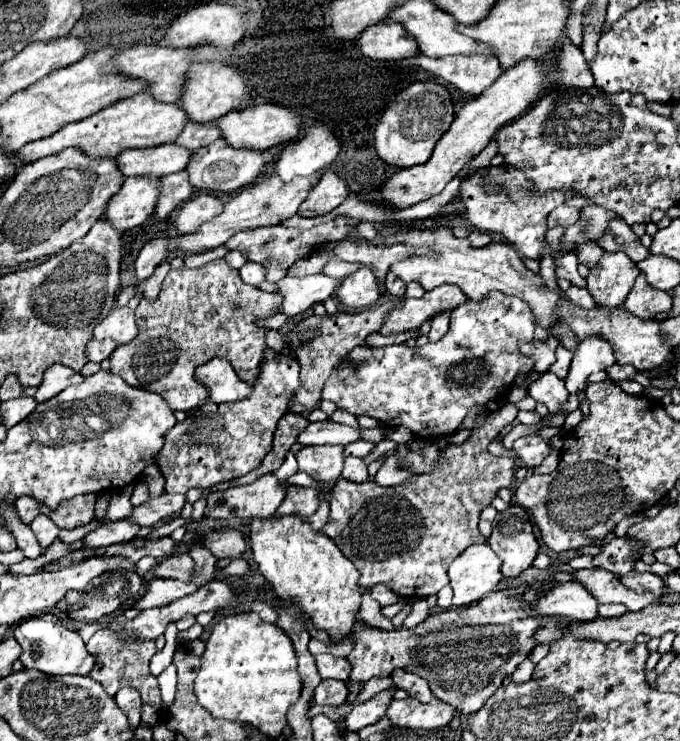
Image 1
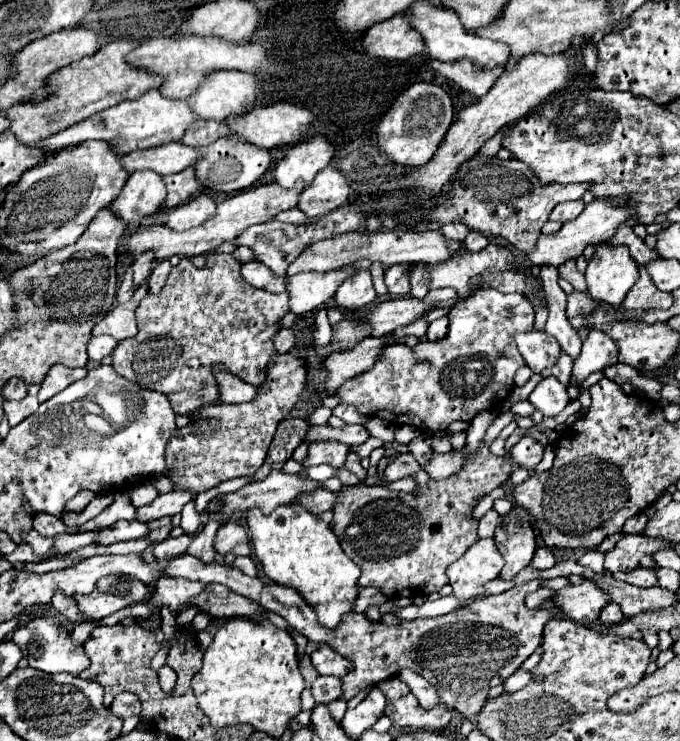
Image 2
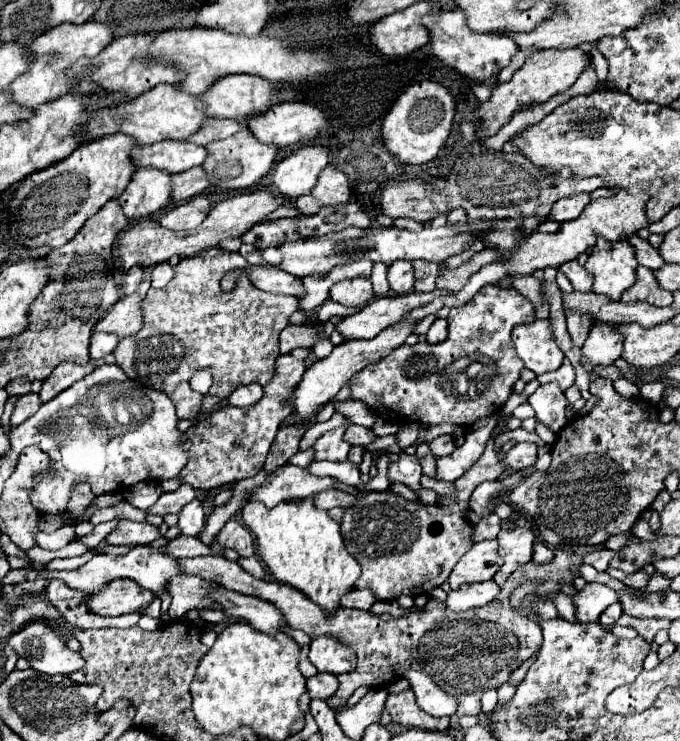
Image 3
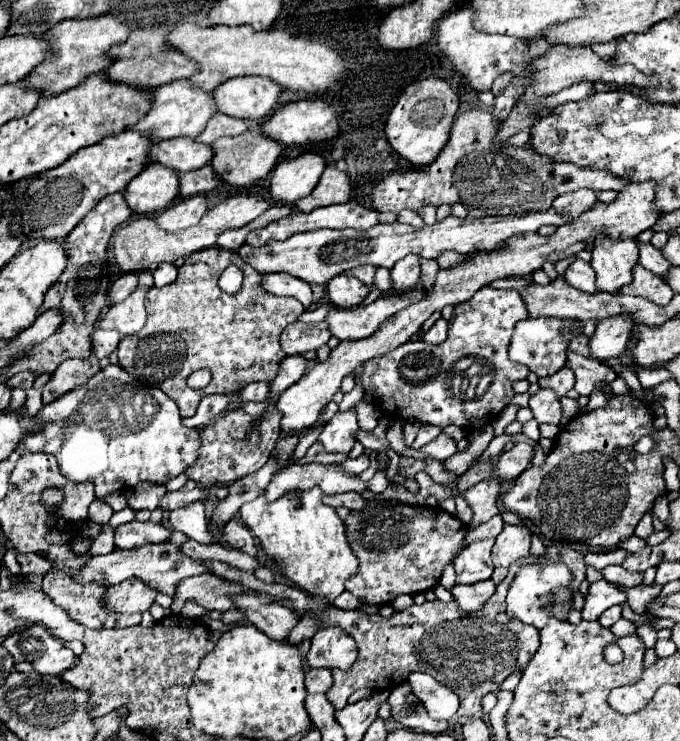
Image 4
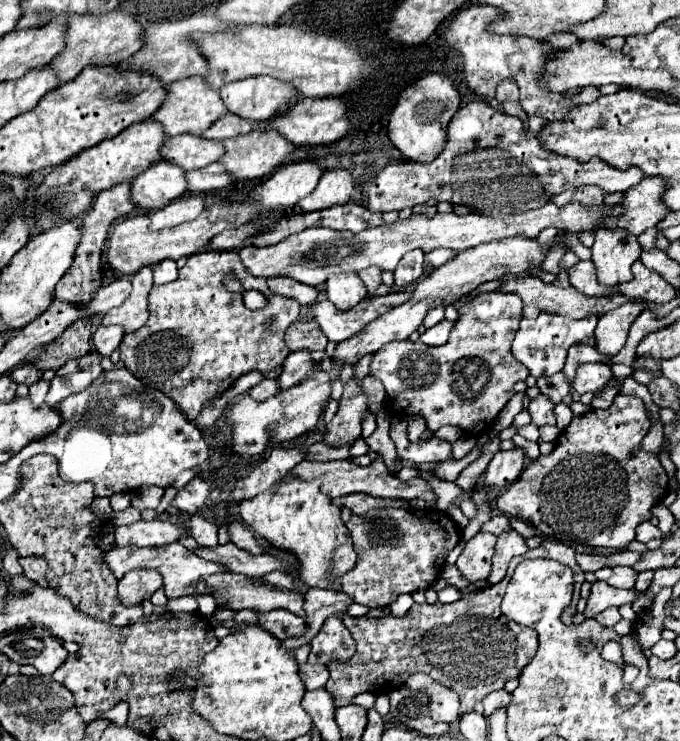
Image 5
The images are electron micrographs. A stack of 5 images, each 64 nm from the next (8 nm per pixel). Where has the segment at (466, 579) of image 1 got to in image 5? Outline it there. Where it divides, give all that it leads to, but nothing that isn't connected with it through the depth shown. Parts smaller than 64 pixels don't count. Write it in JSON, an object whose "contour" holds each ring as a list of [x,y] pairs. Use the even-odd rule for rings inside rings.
{"contour":[[[478,532],[472,540],[466,542],[462,554],[456,560],[460,572],[470,580],[478,582],[490,574],[490,558],[494,556],[498,536],[488,532]]]}

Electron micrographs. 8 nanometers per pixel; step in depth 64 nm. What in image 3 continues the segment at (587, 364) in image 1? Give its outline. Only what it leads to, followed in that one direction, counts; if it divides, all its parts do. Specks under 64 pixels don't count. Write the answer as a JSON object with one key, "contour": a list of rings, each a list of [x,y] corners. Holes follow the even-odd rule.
{"contour":[[[596,322],[582,346],[582,354],[590,364],[612,364],[622,356],[624,336],[618,332],[618,324]]]}

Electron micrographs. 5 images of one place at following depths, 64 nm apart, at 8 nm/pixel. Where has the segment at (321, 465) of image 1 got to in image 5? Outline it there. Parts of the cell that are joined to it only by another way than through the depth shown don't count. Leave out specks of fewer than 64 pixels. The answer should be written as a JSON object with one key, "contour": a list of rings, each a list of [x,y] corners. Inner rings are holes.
{"contour":[[[352,376],[344,384],[344,394],[338,400],[338,412],[334,420],[326,426],[326,444],[348,444],[360,438],[362,434],[362,418],[368,412],[368,396],[364,394],[362,384]]]}

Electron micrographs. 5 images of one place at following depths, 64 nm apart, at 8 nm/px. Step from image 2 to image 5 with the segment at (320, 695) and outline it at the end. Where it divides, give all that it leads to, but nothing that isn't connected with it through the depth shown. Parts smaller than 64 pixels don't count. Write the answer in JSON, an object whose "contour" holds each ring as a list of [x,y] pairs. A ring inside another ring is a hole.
{"contour":[[[306,662],[306,664],[300,666],[300,678],[304,680],[304,684],[306,684],[308,690],[324,686],[326,680],[328,680],[328,676],[330,674],[328,674],[328,670],[326,670],[324,664],[310,664],[310,662]]]}

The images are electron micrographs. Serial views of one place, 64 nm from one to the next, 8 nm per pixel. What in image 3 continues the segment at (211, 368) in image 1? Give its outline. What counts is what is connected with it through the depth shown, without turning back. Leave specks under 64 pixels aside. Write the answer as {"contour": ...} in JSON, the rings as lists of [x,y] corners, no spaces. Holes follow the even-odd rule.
{"contour":[[[248,384],[248,386],[240,386],[240,388],[236,388],[230,396],[228,396],[228,402],[232,404],[232,406],[252,406],[252,404],[258,404],[260,402],[260,398],[262,398],[262,394],[264,394],[264,390],[262,390],[262,386],[260,384]]]}

